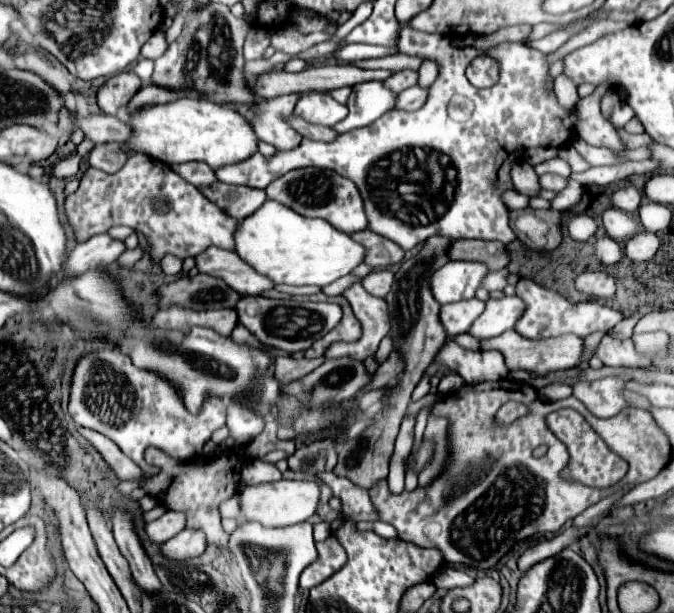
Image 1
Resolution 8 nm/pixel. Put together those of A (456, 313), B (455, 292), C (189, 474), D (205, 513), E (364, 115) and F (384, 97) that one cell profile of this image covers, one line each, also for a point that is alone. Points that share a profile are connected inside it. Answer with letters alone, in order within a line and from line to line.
A
B
C D
E F

